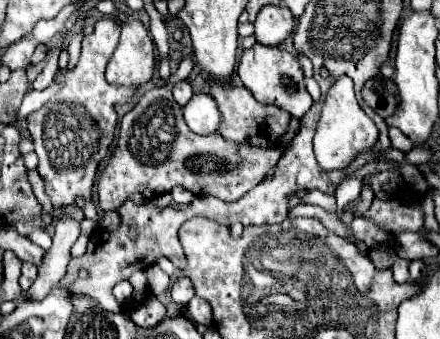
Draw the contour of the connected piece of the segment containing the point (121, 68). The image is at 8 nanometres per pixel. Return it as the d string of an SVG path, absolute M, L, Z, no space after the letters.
M129 19L129 23L123 23L121 41L115 49L105 79L111 85L117 87L135 87L149 83L153 77L147 77L147 73L153 73L155 61L151 61L151 51L155 49L149 31L141 25L137 19Z

